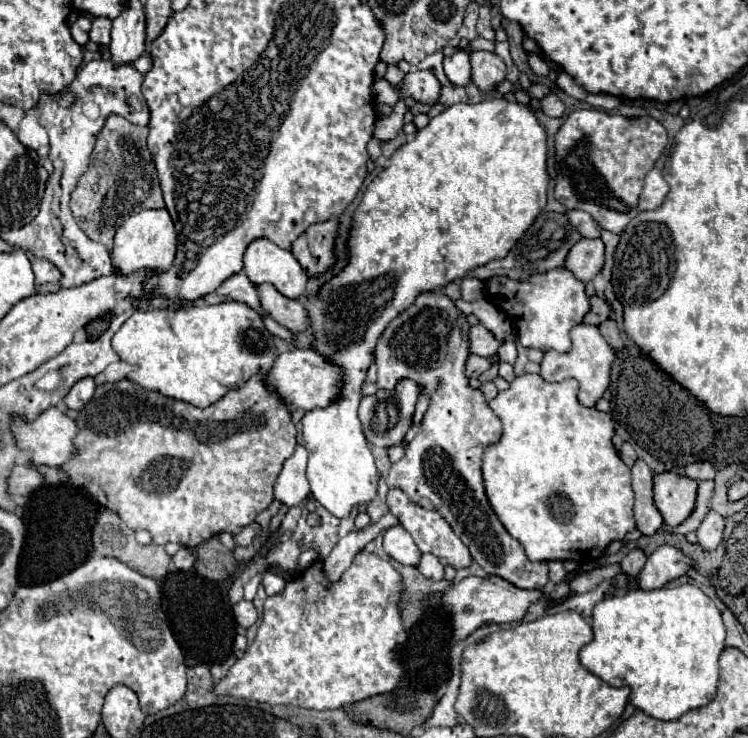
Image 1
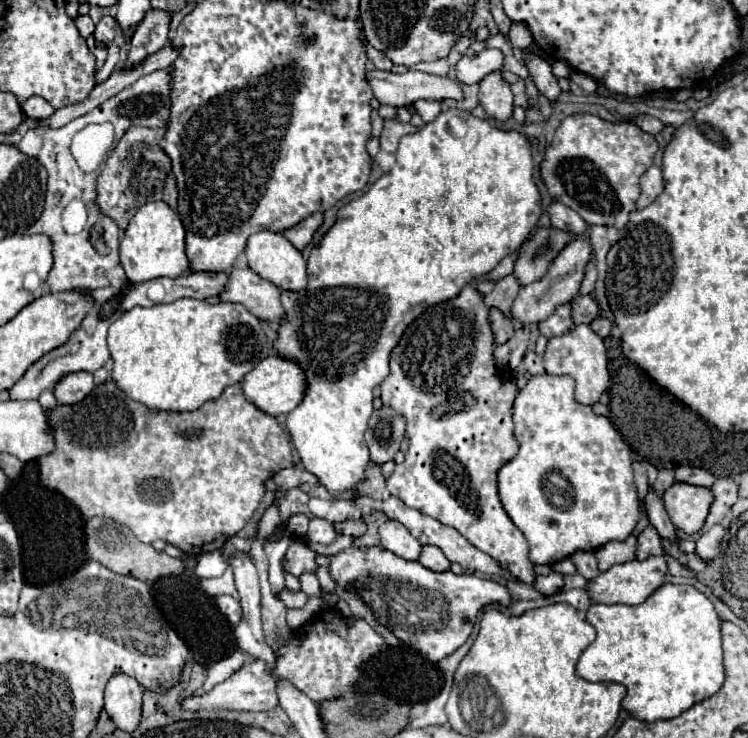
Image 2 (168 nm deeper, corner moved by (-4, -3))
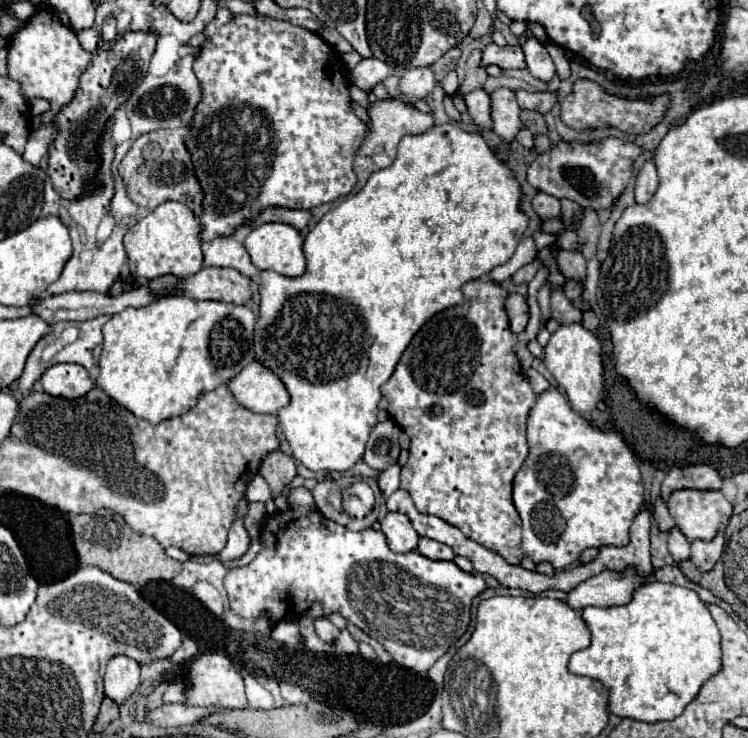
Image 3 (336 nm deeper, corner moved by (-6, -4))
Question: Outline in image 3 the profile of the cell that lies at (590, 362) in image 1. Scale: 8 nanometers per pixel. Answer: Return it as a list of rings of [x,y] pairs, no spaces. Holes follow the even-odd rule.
[[[578,323],[560,325],[558,331],[552,333],[546,345],[544,365],[554,375],[558,385],[566,389],[574,411],[588,415],[596,407],[596,403],[602,397],[602,389],[604,389],[604,371],[602,371],[602,347],[594,333],[590,333]]]

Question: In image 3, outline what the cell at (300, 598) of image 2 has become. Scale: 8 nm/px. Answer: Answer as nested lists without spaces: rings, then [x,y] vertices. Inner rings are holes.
[[[318,617],[318,619],[314,619],[314,627],[316,627],[316,633],[318,633],[318,637],[322,639],[322,641],[326,641],[326,643],[332,643],[336,637],[338,637],[338,629],[326,619],[326,617]]]

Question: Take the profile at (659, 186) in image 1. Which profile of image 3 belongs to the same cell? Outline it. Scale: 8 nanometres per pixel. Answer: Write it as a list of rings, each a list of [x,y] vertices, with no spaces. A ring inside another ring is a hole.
[[[648,159],[636,177],[636,185],[634,185],[636,203],[640,203],[640,205],[648,203],[652,199],[652,195],[656,193],[656,189],[658,189],[658,171],[656,171],[654,161]]]

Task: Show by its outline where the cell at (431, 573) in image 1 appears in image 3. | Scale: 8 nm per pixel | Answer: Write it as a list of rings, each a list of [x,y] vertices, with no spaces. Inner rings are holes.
[[[420,537],[416,551],[428,559],[434,559],[434,561],[452,561],[454,559],[454,553],[448,545],[442,545],[442,543],[432,541],[428,537]]]

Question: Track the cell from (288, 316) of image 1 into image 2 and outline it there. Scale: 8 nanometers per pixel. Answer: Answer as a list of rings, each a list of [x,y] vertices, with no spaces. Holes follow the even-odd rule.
[[[232,268],[218,298],[246,306],[248,312],[262,320],[280,322],[280,318],[284,318],[284,308],[280,306],[280,288],[260,278],[250,268]]]

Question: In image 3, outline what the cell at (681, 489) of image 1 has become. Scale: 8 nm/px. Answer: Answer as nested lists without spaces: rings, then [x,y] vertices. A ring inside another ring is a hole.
[[[678,489],[670,495],[668,509],[688,541],[712,539],[732,515],[732,503],[722,491]]]

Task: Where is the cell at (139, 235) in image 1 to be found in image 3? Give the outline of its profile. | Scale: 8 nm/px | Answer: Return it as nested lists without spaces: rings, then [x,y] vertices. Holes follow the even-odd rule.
[[[166,201],[158,205],[124,235],[124,249],[132,277],[150,281],[158,275],[194,275],[194,271],[202,269],[204,261],[198,235],[200,225],[186,205],[178,201]]]

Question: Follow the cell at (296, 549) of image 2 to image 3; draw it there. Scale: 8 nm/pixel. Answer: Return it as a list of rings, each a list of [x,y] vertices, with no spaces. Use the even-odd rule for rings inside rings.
[[[304,487],[294,489],[288,501],[294,503],[296,509],[278,511],[264,523],[264,547],[256,559],[246,567],[232,569],[224,579],[230,609],[234,613],[242,617],[256,617],[264,613],[272,623],[276,623],[290,617],[290,609],[292,615],[300,615],[312,601],[320,599],[326,613],[340,611],[348,621],[370,633],[370,637],[378,639],[398,665],[420,675],[426,673],[468,631],[472,599],[488,589],[482,577],[464,573],[452,561],[432,561],[422,557],[418,551],[392,553],[382,531],[348,531],[346,527],[328,521],[316,509],[312,493]]]

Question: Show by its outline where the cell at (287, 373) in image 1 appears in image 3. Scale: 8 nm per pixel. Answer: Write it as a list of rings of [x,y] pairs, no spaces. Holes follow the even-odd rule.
[[[258,361],[246,365],[234,379],[230,379],[228,387],[236,401],[254,413],[276,415],[290,403],[290,393],[282,379]]]

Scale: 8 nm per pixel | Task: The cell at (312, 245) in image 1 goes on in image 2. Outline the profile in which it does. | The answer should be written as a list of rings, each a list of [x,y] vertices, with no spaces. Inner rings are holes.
[[[316,212],[316,214],[312,214],[312,216],[304,218],[302,222],[298,222],[296,226],[284,230],[284,236],[286,236],[298,250],[302,250],[302,248],[312,240],[312,234],[316,232],[316,228],[318,228],[320,224],[322,224],[322,214]]]

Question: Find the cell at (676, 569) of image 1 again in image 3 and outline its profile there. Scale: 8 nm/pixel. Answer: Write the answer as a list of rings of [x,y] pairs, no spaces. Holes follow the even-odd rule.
[[[626,567],[626,571],[602,571],[568,593],[568,605],[574,609],[594,607],[614,607],[630,603],[634,591],[646,583],[636,567]]]

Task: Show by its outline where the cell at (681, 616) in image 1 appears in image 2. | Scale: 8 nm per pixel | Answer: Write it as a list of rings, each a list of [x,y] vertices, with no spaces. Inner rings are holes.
[[[662,584],[638,606],[592,604],[586,620],[594,626],[596,640],[578,658],[576,674],[590,682],[618,682],[626,686],[622,708],[638,720],[656,722],[676,718],[696,702],[716,694],[724,682],[720,618],[712,602],[694,586]]]

